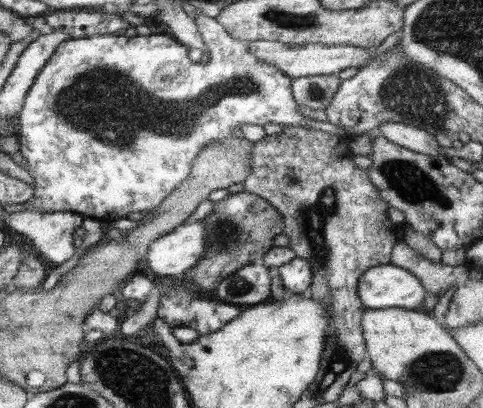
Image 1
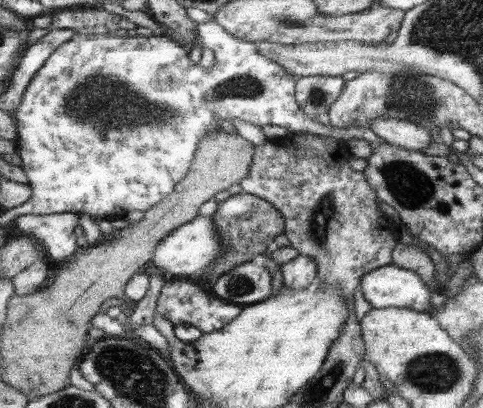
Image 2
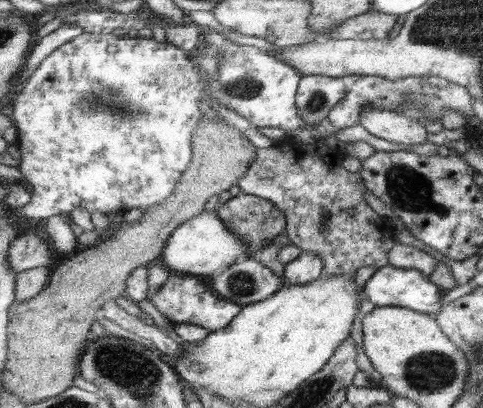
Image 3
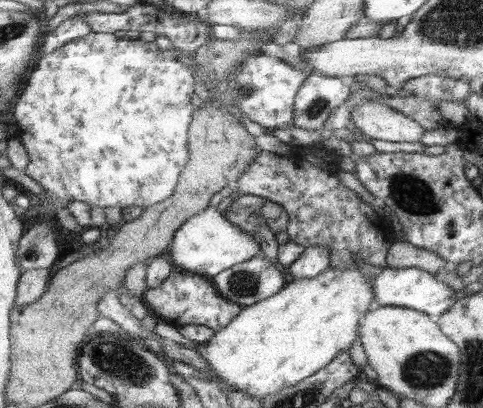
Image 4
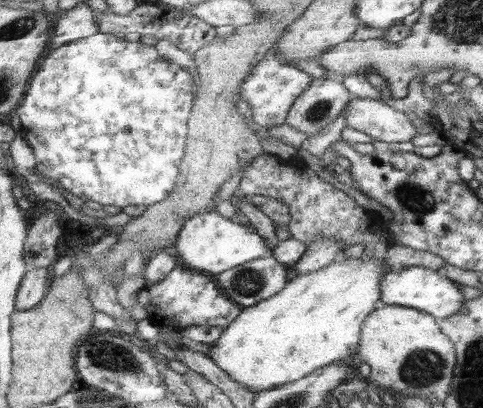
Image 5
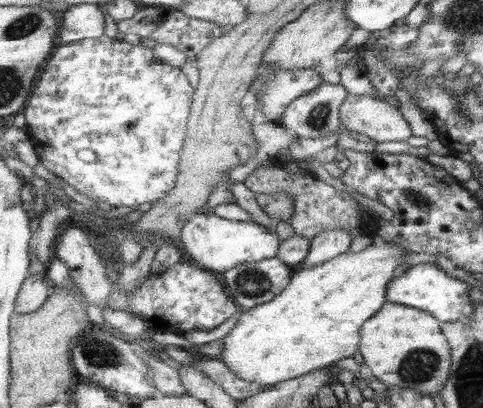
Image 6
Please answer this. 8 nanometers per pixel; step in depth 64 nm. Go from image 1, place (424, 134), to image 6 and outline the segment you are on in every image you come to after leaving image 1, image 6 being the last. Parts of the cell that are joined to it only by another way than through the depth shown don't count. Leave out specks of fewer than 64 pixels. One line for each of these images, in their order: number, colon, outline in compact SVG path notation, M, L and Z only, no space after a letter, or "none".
2: M377 118L369 126L375 134L379 134L385 142L413 150L423 152L427 150L435 140L423 126L417 126L415 122L403 122L395 118Z
3: M367 108L361 114L361 122L367 132L385 138L395 144L405 144L405 146L417 146L423 142L429 142L429 134L425 124L413 122L401 114L395 114L393 110L387 108Z
4: M365 102L353 110L353 124L371 140L421 142L427 130L413 118L379 102Z
5: M355 98L343 116L349 128L367 134L373 140L395 144L413 142L419 136L407 114L373 98Z
6: M349 96L341 110L341 122L349 132L379 142L409 142L413 130L403 112L389 100L377 96Z

